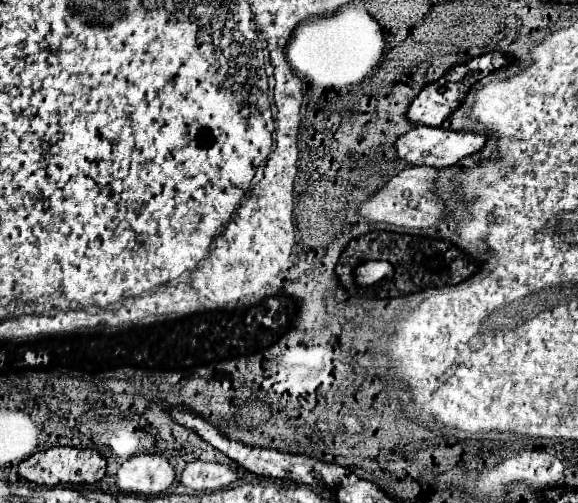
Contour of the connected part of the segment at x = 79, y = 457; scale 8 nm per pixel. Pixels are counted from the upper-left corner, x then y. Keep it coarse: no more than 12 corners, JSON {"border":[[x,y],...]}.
{"border":[[52,447],[20,465],[20,477],[54,487],[96,483],[96,449]]}

